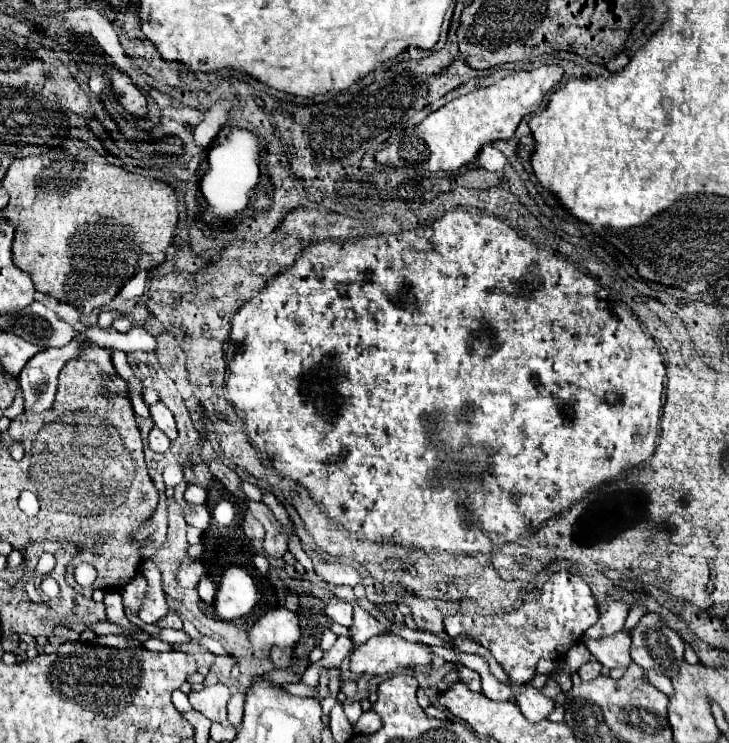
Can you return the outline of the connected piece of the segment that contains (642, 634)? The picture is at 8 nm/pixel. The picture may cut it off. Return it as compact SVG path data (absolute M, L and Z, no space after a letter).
M644 614L632 636L632 660L642 670L654 670L674 680L684 660L684 642L666 624L660 624L660 616Z

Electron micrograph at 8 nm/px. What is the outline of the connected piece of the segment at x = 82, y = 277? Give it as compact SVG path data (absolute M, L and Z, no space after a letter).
M68 140L62 148L44 154L14 160L2 186L10 196L2 216L14 226L12 262L16 268L30 274L38 292L54 296L58 302L72 304L82 314L110 304L130 278L162 264L164 250L172 244L172 232L178 222L178 198L174 188L160 180L130 174L120 166L106 164L102 158L98 160L96 150L78 144L78 140Z

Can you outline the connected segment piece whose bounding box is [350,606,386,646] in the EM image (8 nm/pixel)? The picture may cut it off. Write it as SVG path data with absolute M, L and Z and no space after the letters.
M354 606L354 624L350 626L350 634L356 646L362 646L368 642L368 638L376 636L376 634L384 634L386 626L380 624L376 618L372 618L366 610L362 610L360 606Z

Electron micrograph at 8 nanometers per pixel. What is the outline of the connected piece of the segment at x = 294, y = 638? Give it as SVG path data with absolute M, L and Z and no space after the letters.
M278 608L276 612L266 612L256 620L252 630L248 632L248 640L252 648L294 648L300 640L300 626L294 612L286 608Z

